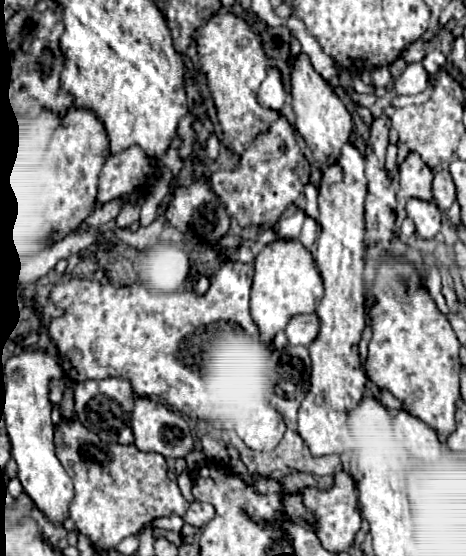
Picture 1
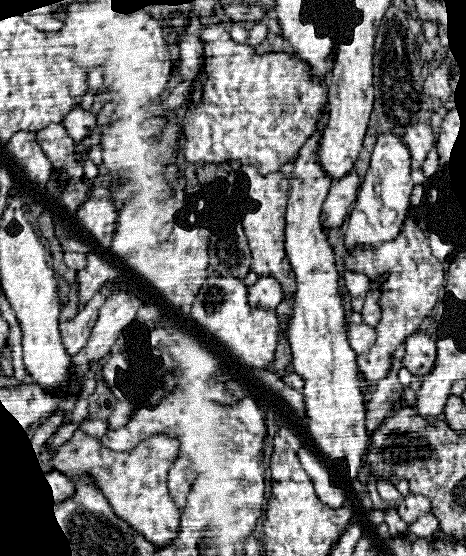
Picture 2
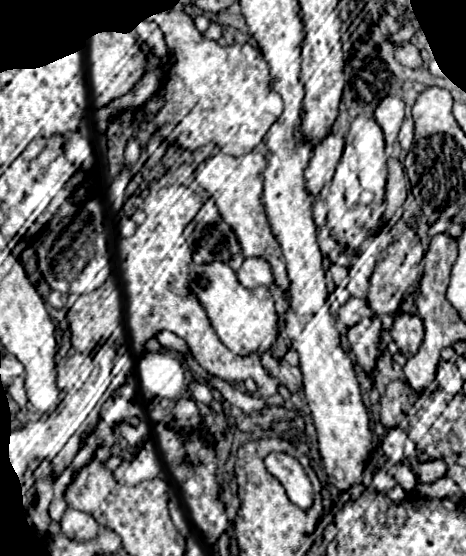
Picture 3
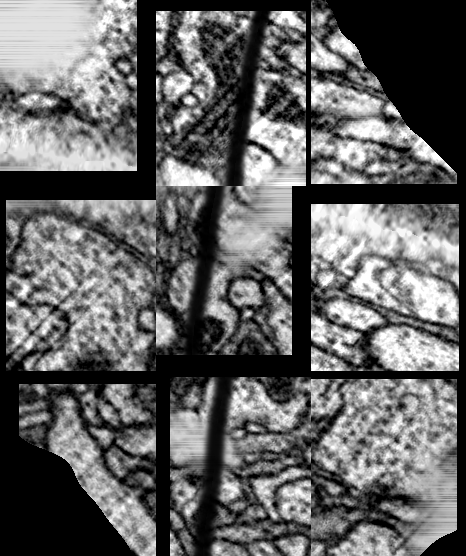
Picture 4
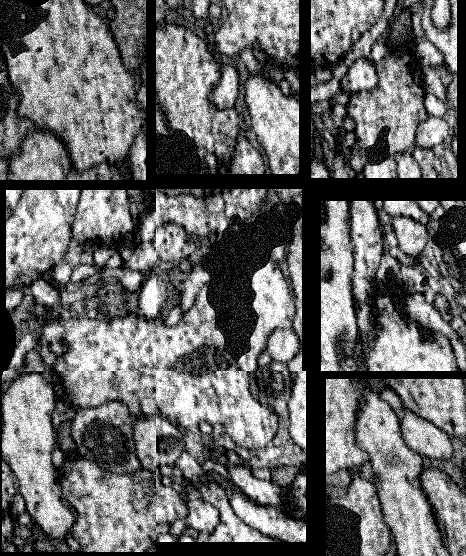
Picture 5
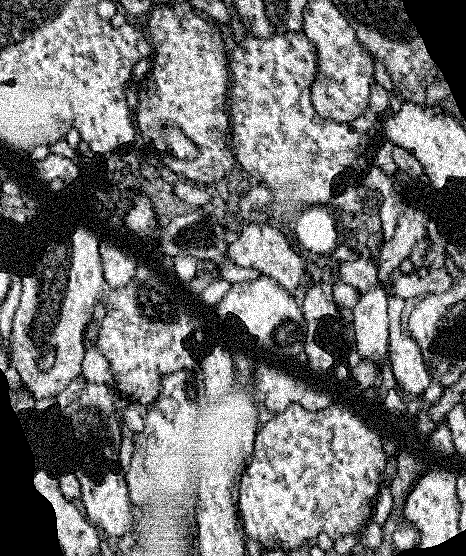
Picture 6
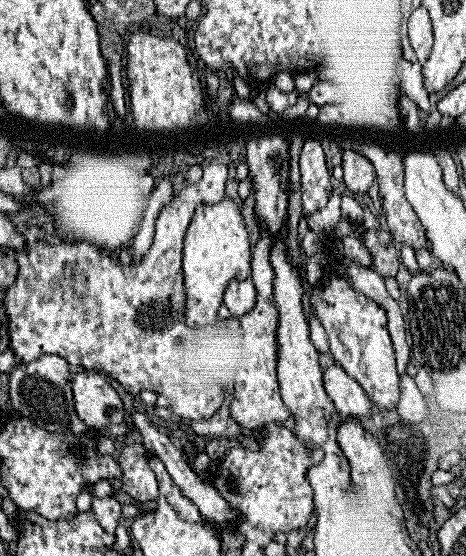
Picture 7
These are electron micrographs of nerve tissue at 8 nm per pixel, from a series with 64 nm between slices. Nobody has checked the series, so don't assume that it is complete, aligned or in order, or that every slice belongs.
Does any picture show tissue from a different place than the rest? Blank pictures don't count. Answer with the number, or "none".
none

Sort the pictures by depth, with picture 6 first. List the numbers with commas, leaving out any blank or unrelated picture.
6, 4, 2, 3, 7, 5, 1

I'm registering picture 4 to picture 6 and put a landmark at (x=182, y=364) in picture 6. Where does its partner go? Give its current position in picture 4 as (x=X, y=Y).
(x=355, y=277)

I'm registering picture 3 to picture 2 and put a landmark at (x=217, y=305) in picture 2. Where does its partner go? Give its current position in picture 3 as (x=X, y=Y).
(x=207, y=284)

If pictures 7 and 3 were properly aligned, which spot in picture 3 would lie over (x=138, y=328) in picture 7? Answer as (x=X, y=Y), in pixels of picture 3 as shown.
(x=148, y=288)

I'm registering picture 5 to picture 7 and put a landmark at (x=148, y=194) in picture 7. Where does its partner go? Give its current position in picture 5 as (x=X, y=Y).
(x=185, y=273)

